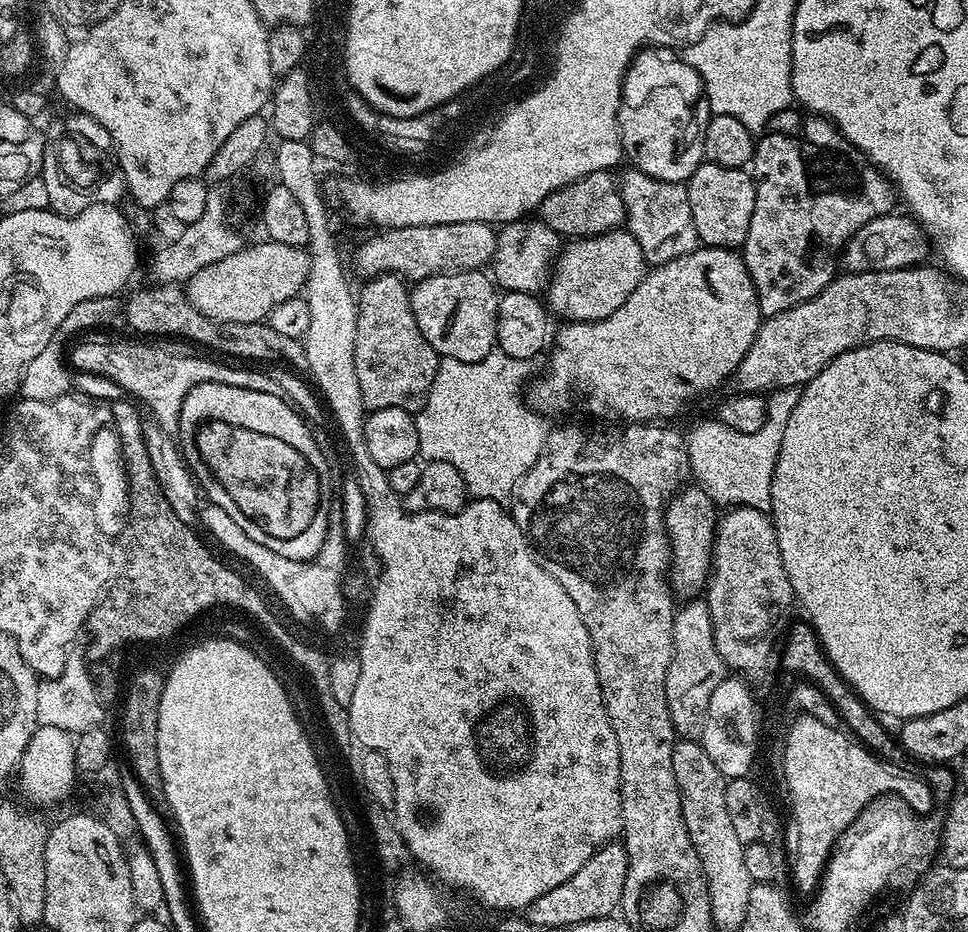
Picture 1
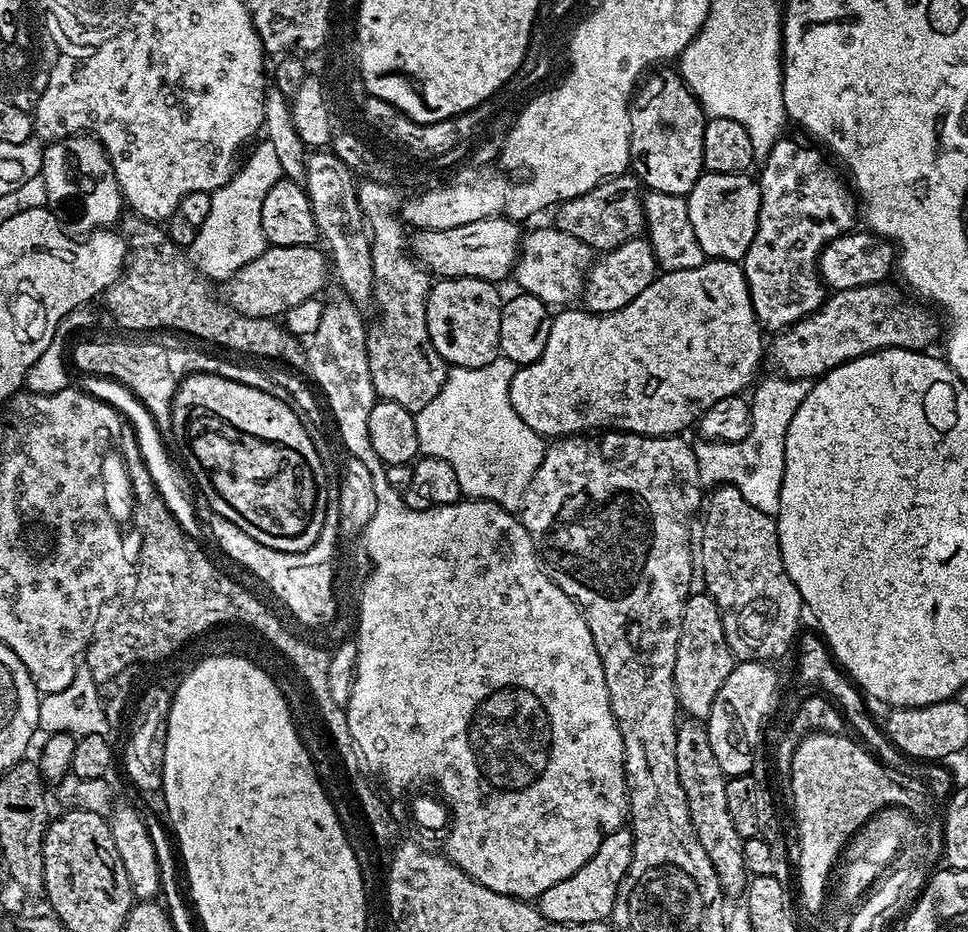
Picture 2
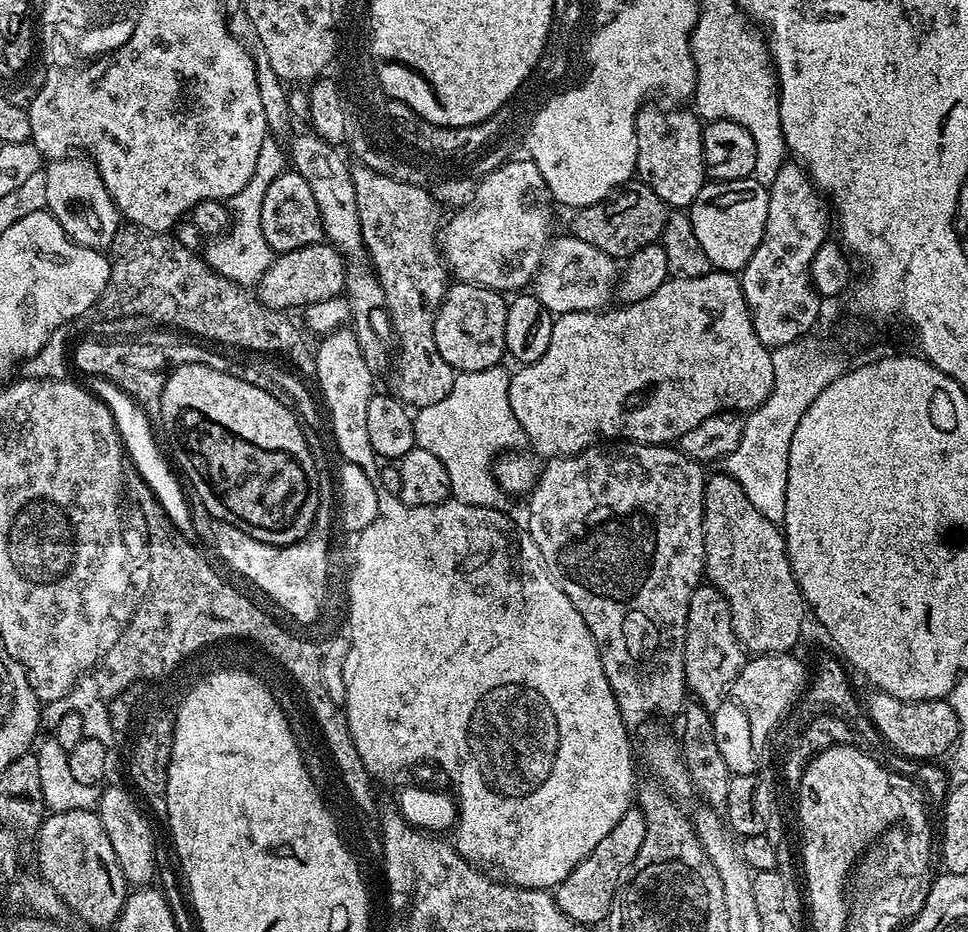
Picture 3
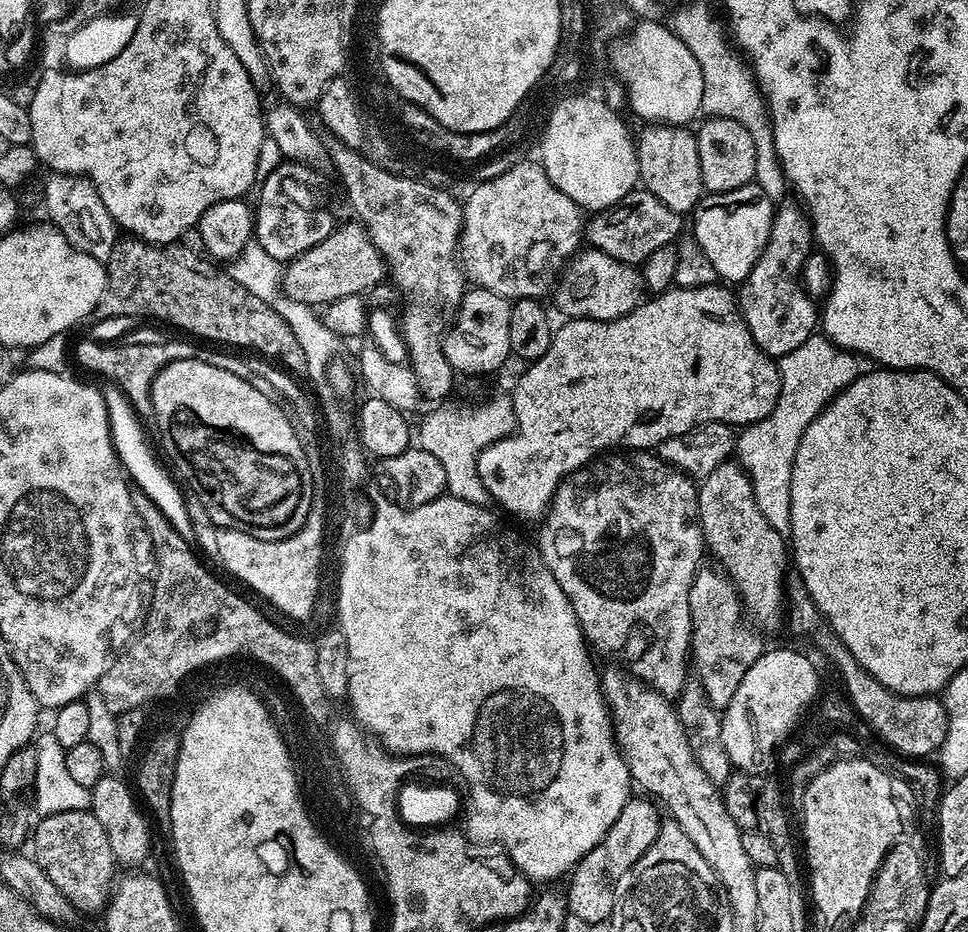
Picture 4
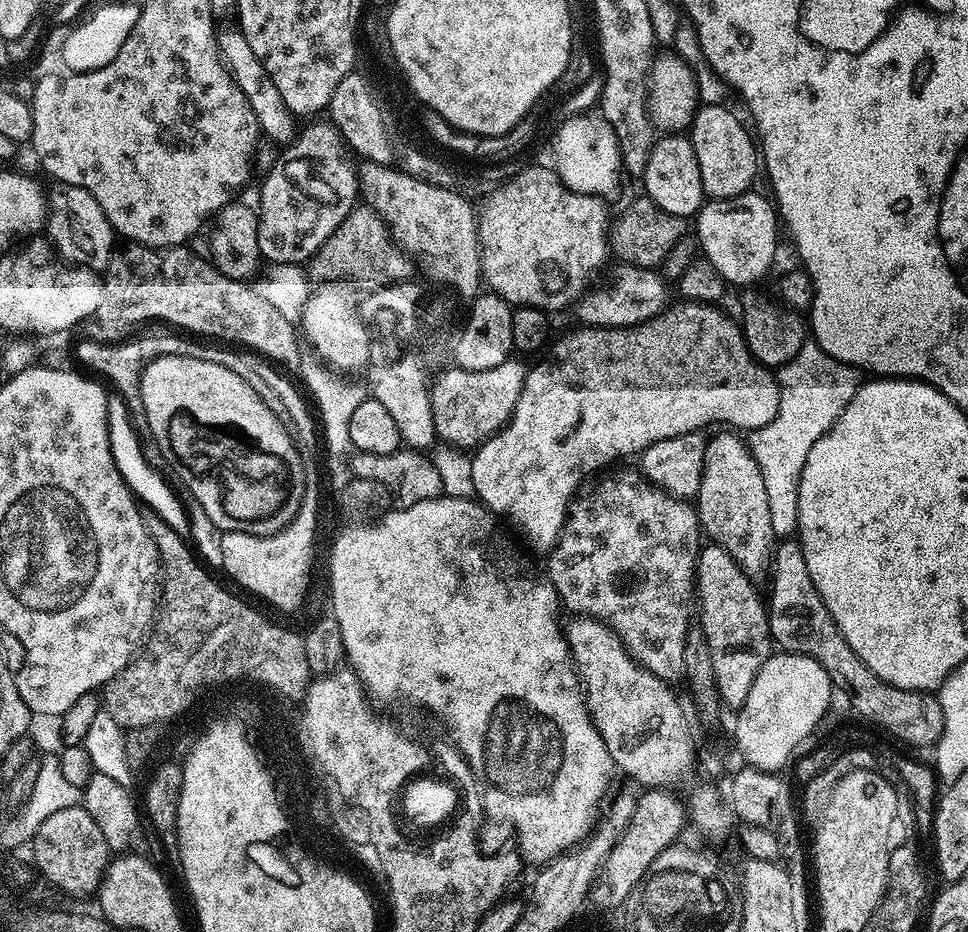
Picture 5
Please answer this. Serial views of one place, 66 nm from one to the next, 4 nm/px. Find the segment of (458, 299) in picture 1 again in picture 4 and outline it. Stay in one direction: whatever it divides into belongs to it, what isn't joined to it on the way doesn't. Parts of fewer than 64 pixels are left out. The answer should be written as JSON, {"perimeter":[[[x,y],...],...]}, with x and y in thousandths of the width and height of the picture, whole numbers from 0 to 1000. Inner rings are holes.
{"perimeter":[[[485,308],[480,312],[479,319],[473,323],[471,344],[467,348],[467,353],[457,361],[461,388],[465,388],[468,400],[480,399],[483,403],[496,403],[499,399],[512,399],[524,386],[527,386],[529,377],[527,376],[527,333],[529,326],[523,320],[514,315],[506,315],[506,311],[501,309]]]}

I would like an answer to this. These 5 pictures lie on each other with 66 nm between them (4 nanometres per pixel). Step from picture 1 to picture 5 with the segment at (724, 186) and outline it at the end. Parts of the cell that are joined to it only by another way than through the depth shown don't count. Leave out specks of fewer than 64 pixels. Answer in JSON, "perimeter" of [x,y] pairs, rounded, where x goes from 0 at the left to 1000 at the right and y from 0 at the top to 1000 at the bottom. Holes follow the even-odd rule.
{"perimeter":[[[774,204],[758,212],[731,215],[717,233],[717,253],[726,278],[735,281],[753,306],[780,306],[777,304],[792,294],[802,275],[804,227],[799,216],[794,211],[793,215],[781,204]]]}

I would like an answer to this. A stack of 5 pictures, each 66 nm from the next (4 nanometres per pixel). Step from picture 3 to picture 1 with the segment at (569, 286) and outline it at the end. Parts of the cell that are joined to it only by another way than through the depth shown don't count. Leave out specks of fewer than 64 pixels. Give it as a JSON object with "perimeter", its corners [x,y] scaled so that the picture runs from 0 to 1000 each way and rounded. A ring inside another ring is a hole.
{"perimeter":[[[558,235],[531,236],[515,246],[512,271],[506,280],[506,295],[521,313],[557,314],[567,299],[568,289],[580,265],[581,254]]]}

